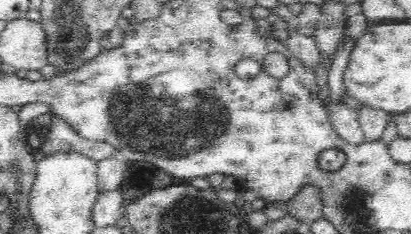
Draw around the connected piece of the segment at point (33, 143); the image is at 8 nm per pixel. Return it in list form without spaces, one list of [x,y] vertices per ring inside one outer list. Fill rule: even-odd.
[[[43,103],[23,105],[18,112],[18,123],[21,128],[18,139],[25,145],[27,152],[30,152],[35,157],[37,162],[44,156],[47,156],[47,154],[59,152],[60,149],[74,149],[97,162],[108,158],[120,157],[119,151],[112,144],[94,144],[77,136],[67,123],[51,114],[51,109]]]

